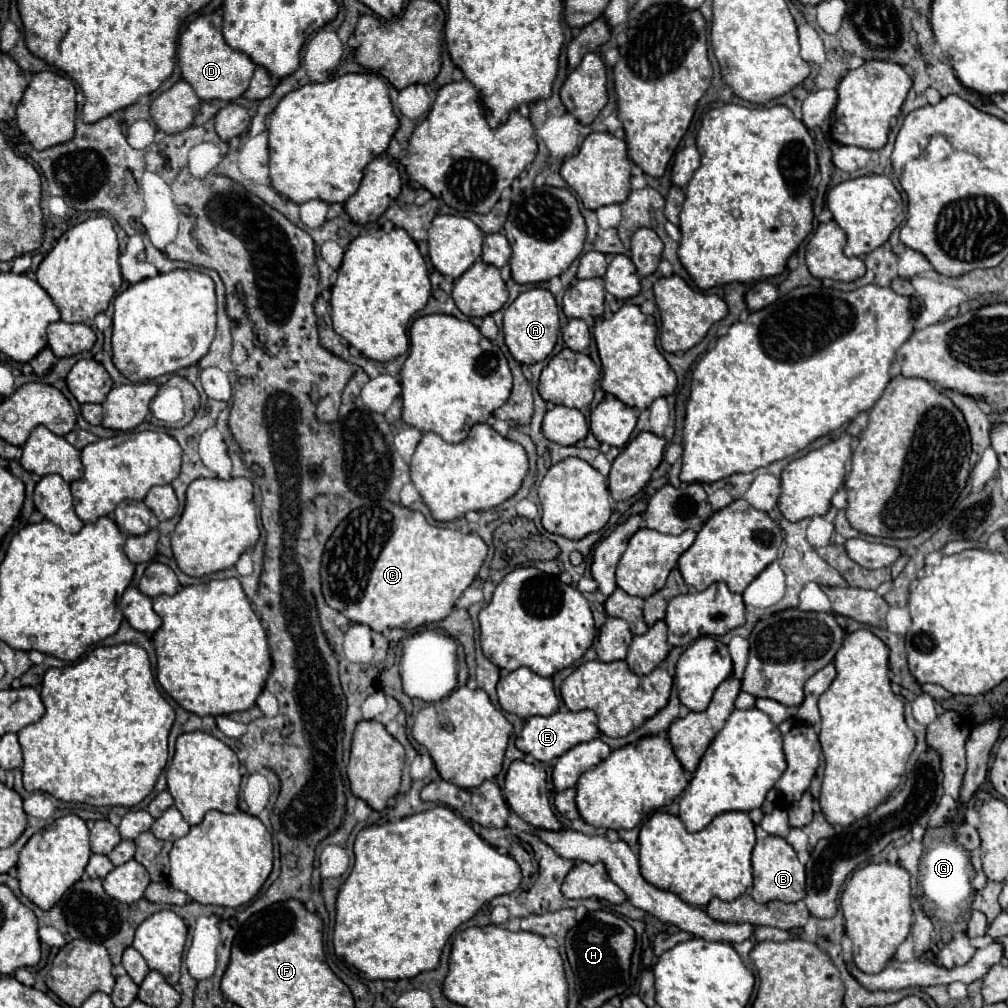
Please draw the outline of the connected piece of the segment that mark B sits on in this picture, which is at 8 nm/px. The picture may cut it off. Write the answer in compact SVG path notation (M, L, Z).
M768 835L766 839L758 841L752 851L752 869L754 869L752 897L756 903L768 903L768 901L796 903L796 901L804 899L804 895L806 895L804 865L798 861L796 851L792 849L792 845L786 839Z

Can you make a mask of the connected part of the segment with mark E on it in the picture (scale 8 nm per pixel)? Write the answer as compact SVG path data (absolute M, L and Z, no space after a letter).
M558 711L550 717L530 717L522 729L522 733L516 739L516 747L532 757L536 757L542 763L550 763L564 755L568 749L572 749L578 743L590 741L598 737L598 727L596 727L596 715L594 711Z

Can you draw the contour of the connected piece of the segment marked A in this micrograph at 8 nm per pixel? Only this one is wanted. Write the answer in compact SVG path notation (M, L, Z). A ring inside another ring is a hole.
M532 287L518 295L514 303L508 305L504 311L504 341L510 351L510 355L520 365L534 365L538 361L544 361L558 339L558 307L548 289Z

